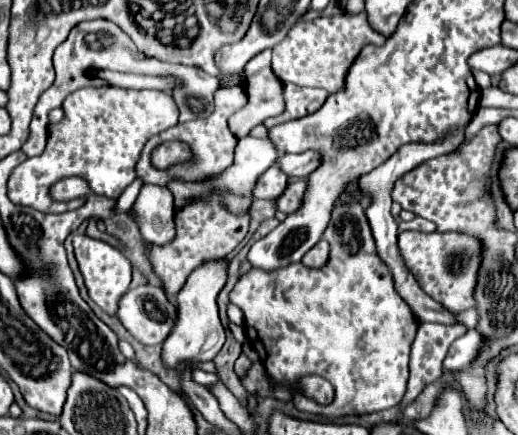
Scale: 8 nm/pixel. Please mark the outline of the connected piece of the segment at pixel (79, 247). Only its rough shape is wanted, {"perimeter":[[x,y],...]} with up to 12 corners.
{"perimeter":[[74,235],[90,299],[116,317],[132,279],[122,251]]}

